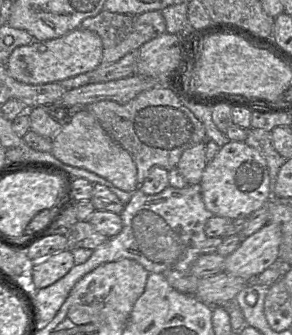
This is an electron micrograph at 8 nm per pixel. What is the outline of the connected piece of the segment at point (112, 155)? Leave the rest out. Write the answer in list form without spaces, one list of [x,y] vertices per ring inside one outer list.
[[[86,109],[77,110],[53,137],[52,143],[51,153],[62,163],[95,173],[120,190],[127,192],[137,190],[137,169],[129,152],[116,143],[96,117]]]

